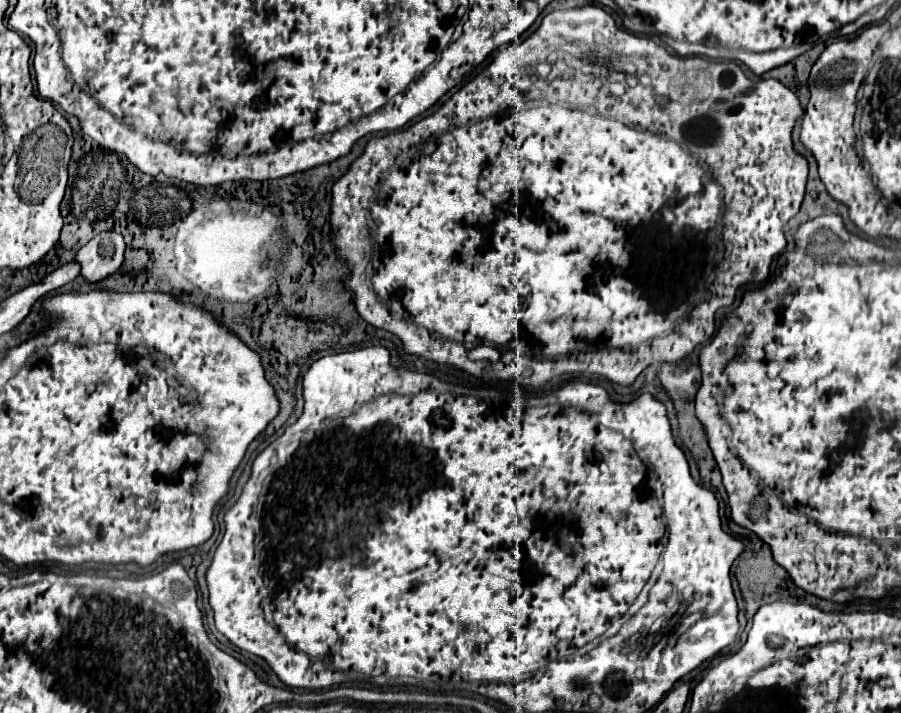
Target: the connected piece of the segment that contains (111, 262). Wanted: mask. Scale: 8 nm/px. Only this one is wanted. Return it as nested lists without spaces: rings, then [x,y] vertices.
[[[100,232],[76,252],[86,282],[98,282],[114,274],[124,260],[124,238],[116,232]]]

